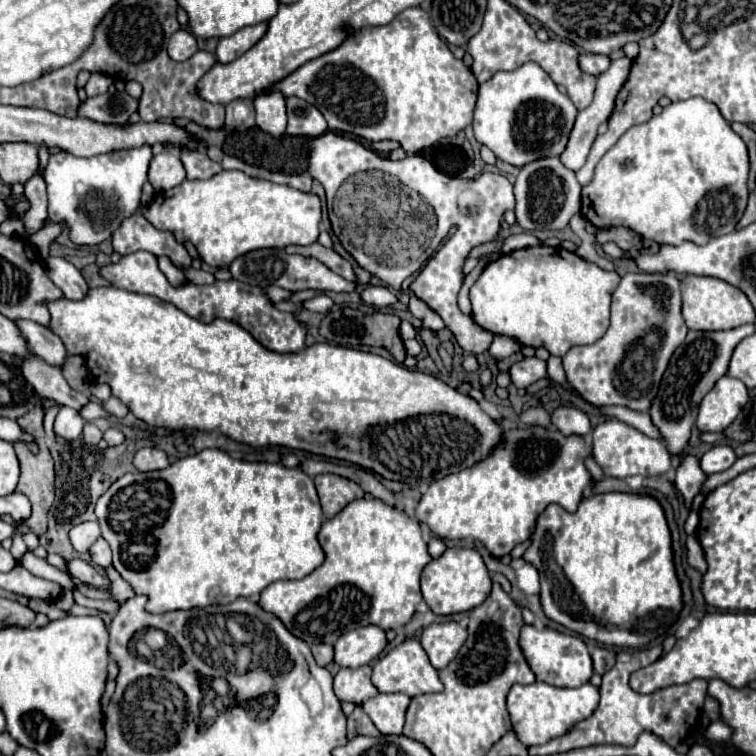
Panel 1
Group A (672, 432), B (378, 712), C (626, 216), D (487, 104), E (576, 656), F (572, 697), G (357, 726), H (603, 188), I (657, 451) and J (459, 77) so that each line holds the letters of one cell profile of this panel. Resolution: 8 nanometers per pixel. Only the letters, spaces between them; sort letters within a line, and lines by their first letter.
A
B
C H
D
E
F
G
I
J

